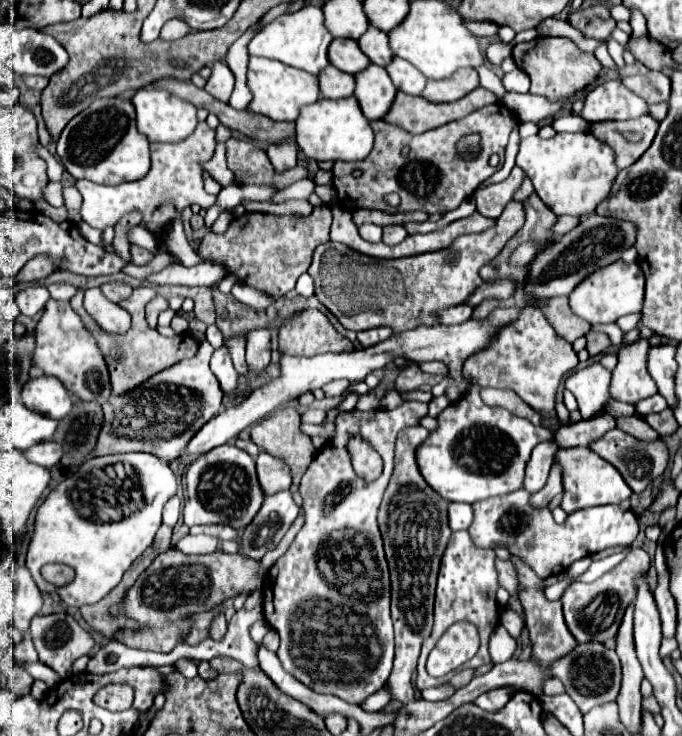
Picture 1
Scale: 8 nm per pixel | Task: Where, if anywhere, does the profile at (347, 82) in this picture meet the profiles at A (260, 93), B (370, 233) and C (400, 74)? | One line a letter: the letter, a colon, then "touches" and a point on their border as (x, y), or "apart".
A: touches (318, 86)
B: apart
C: apart

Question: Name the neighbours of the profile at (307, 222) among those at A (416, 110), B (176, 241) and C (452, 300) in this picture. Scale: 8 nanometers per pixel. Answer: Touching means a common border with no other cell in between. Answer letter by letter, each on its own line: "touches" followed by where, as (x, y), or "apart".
A: apart
B: touches (200, 257)
C: touches (312, 253)

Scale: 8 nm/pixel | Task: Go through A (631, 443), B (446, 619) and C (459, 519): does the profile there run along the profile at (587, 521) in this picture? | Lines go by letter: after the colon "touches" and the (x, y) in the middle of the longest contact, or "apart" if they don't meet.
A: apart
B: touches (474, 542)
C: touches (473, 517)

